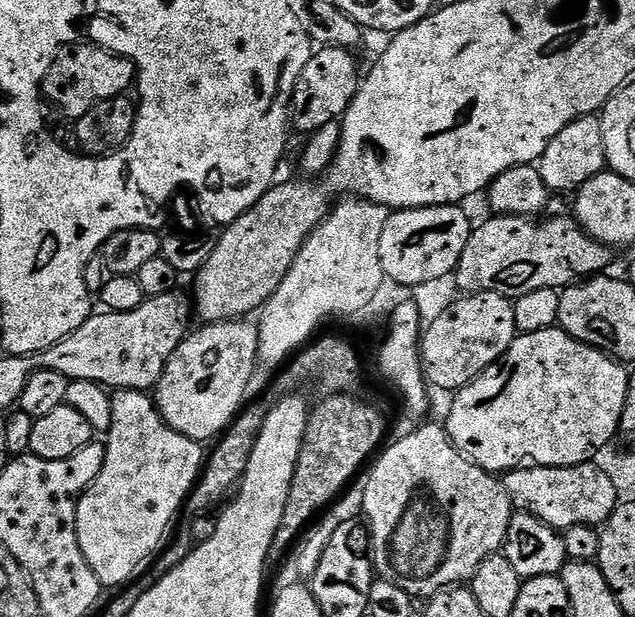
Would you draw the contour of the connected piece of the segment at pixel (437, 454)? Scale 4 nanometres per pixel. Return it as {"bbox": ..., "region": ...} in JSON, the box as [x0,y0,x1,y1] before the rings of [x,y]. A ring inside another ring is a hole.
{"bbox":[361,423,515,598],"region":[[[440,423],[425,424],[422,428],[417,428],[414,432],[407,433],[402,440],[395,441],[389,449],[387,448],[372,461],[372,464],[374,463],[373,469],[370,470],[369,477],[365,480],[365,489],[361,492],[361,508],[365,511],[366,518],[364,517],[364,519],[367,521],[369,530],[368,555],[373,561],[374,573],[380,579],[399,586],[414,598],[420,598],[420,596],[432,598],[439,592],[444,592],[454,586],[461,586],[466,582],[472,581],[473,575],[479,570],[479,566],[483,566],[483,562],[487,558],[498,555],[505,547],[507,526],[511,522],[515,509],[512,502],[509,501],[509,495],[504,483],[494,473],[484,472],[480,466],[473,464],[468,458],[462,456],[457,447],[449,441],[449,436],[445,433],[444,427]]]}

